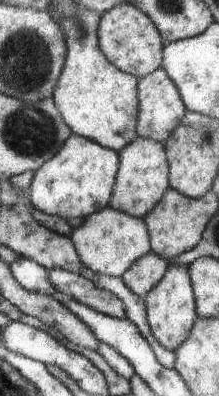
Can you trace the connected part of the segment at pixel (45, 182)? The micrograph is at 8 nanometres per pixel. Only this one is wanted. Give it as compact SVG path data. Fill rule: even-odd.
M74 134L64 148L34 173L30 199L35 209L63 219L86 218L110 205L118 177L120 152Z

